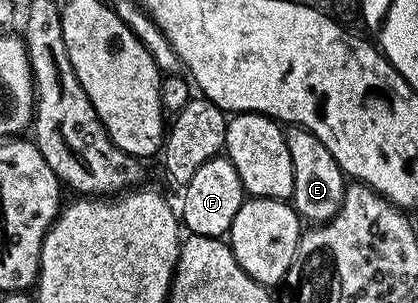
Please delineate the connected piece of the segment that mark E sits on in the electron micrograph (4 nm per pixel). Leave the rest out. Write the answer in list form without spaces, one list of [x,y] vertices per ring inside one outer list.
[[[300,127],[288,130],[287,140],[291,151],[293,168],[293,196],[291,204],[298,217],[305,223],[324,223],[337,214],[345,198],[347,178],[342,173],[331,151],[311,135],[311,131]]]

